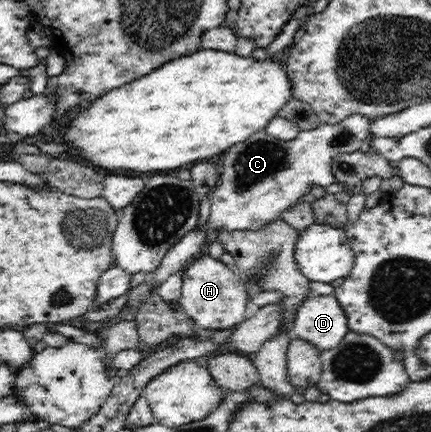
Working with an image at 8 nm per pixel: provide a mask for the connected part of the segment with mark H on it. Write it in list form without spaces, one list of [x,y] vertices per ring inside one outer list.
[[[206,255],[184,270],[178,303],[196,325],[204,329],[223,329],[235,327],[244,321],[246,305],[250,299],[247,281],[237,275],[235,268]]]

